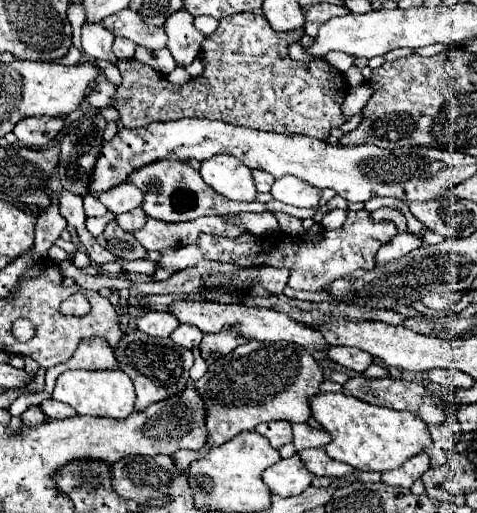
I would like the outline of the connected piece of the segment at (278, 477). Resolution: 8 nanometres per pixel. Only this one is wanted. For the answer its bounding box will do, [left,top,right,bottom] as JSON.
[263,454,313,496]

